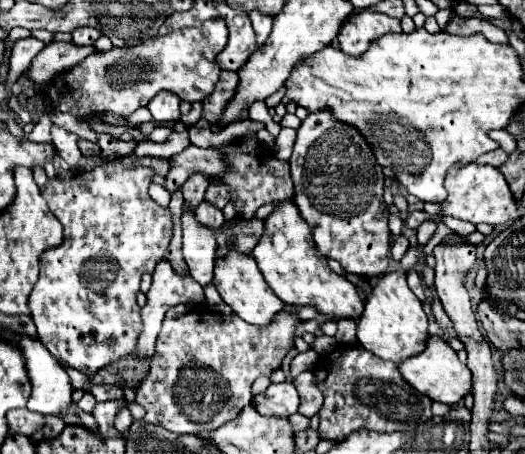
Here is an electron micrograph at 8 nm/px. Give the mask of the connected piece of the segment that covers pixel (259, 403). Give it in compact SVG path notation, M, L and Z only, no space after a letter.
M291 382L271 384L265 394L253 398L253 408L263 416L289 418L299 408L299 394Z

